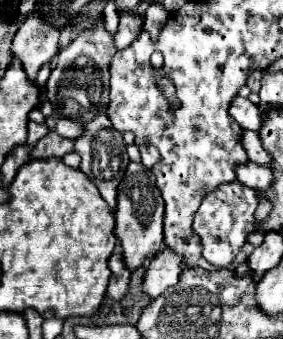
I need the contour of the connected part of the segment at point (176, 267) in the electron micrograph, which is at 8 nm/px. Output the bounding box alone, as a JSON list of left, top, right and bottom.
[143,248,183,300]

